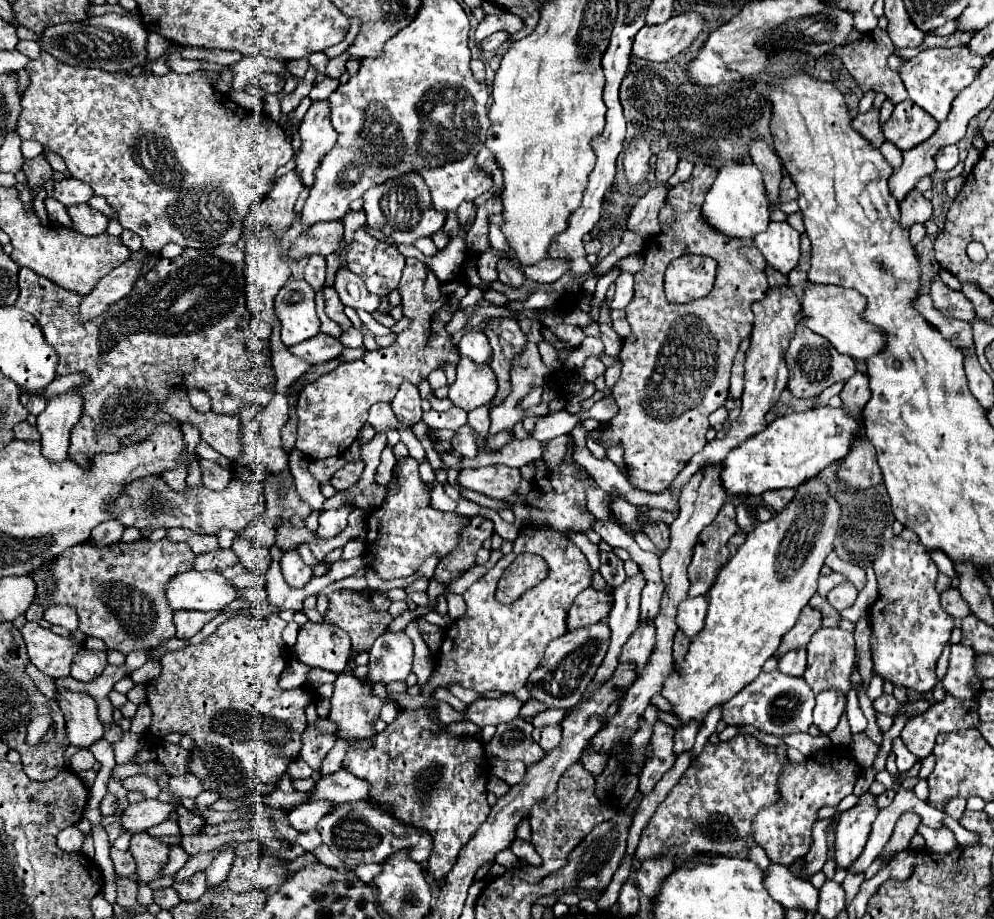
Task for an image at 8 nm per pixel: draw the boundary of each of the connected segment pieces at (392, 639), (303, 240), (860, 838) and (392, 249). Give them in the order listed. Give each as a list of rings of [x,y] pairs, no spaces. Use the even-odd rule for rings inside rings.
[[[402,631],[380,635],[368,653],[368,677],[362,683],[370,689],[376,683],[406,681],[412,673],[412,641]]]
[[[342,221],[316,223],[306,231],[306,235],[298,237],[292,243],[290,257],[300,259],[304,255],[314,255],[314,253],[320,253],[326,257],[340,247],[342,235],[344,235],[344,223]]]
[[[864,793],[852,809],[840,815],[836,829],[838,867],[846,869],[862,853],[876,815],[878,815],[878,805],[874,793]]]
[[[360,227],[348,249],[346,265],[352,273],[364,279],[370,293],[388,295],[400,283],[406,257],[396,249],[396,245],[374,239]]]

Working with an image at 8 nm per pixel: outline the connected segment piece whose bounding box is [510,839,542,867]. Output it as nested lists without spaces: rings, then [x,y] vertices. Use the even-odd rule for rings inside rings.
[[[516,839],[516,843],[512,843],[512,853],[518,857],[518,859],[522,859],[522,861],[526,861],[526,863],[530,863],[530,865],[540,865],[542,863],[542,857],[534,851],[534,845],[530,843],[530,841],[522,841],[522,839]]]

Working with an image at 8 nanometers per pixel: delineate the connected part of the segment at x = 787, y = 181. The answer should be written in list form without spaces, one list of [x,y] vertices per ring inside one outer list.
[[[784,175],[782,185],[780,185],[780,201],[788,203],[792,199],[798,199],[798,189],[796,189],[796,183],[792,181],[792,177]]]

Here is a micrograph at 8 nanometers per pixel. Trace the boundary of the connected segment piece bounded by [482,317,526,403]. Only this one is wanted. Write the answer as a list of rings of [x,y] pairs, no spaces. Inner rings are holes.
[[[490,317],[482,329],[492,345],[492,369],[498,377],[498,393],[492,403],[500,403],[510,391],[510,361],[524,347],[526,337],[516,319],[510,317]]]

